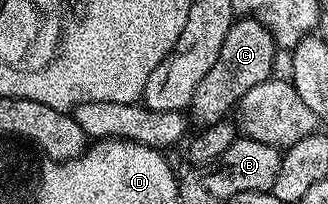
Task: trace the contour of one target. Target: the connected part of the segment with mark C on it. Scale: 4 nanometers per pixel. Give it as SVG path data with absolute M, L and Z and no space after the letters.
M254 17L233 20L230 31L226 31L222 51L218 51L218 60L194 90L194 99L190 106L191 120L195 124L197 121L197 126L200 127L215 125L223 120L233 110L240 97L250 91L250 87L258 87L258 83L273 76L276 53L278 54L276 40L262 22Z

